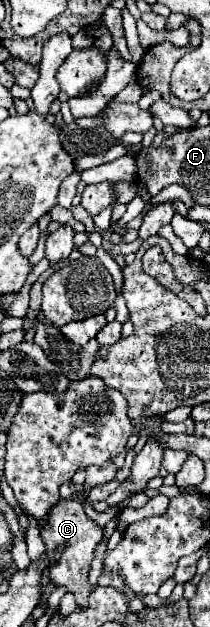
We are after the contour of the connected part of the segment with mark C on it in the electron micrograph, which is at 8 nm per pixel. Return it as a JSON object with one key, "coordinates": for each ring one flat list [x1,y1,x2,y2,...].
{"coordinates":[[61,499,53,509,49,509,45,523,39,521,41,539,47,545,49,553,61,553,61,559,55,559,55,565,49,569,49,577,53,583,67,587,67,591,75,593,75,601,79,607,87,605,87,597,91,593,91,585,87,581,89,565,93,559,95,545,103,537,103,529,97,527,83,511,83,505,75,499]]}

